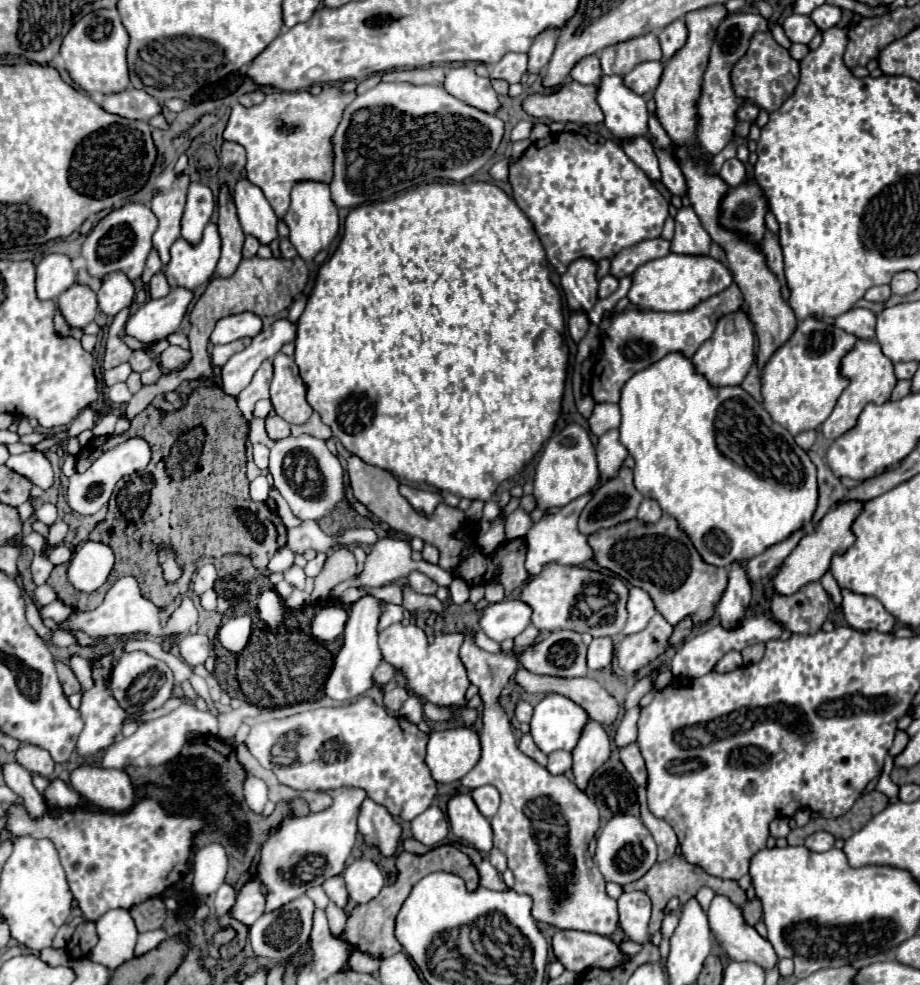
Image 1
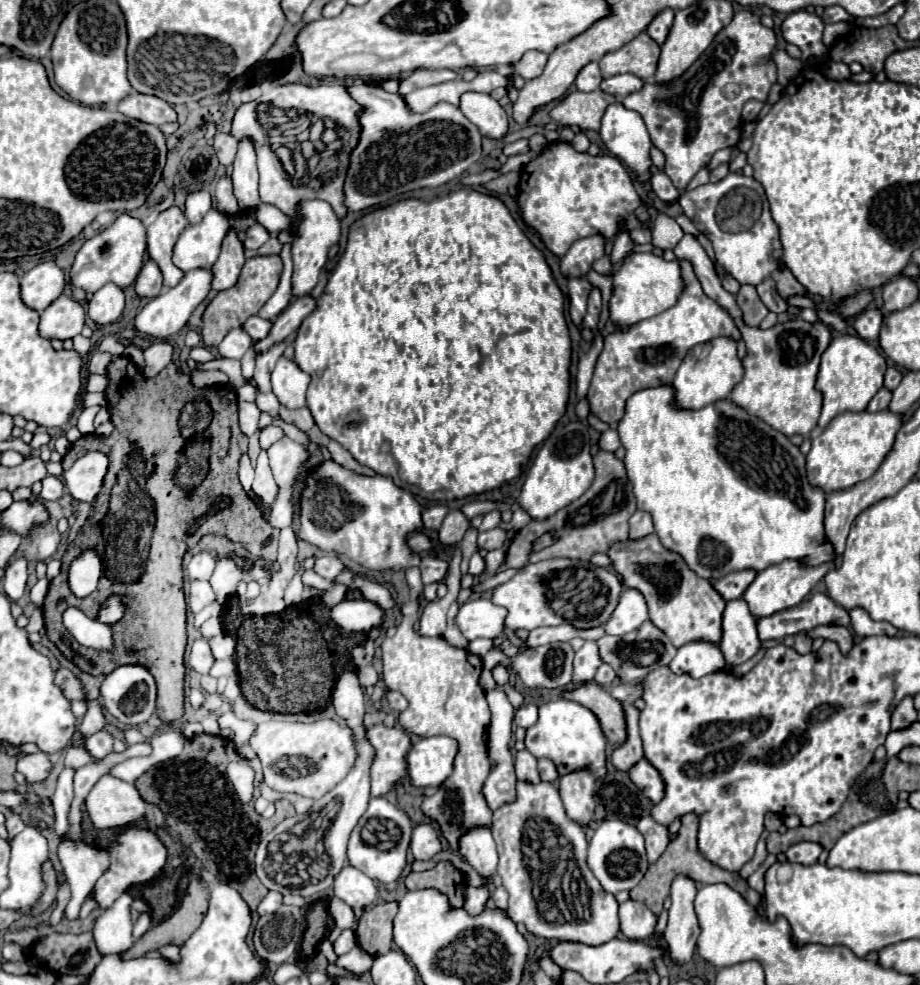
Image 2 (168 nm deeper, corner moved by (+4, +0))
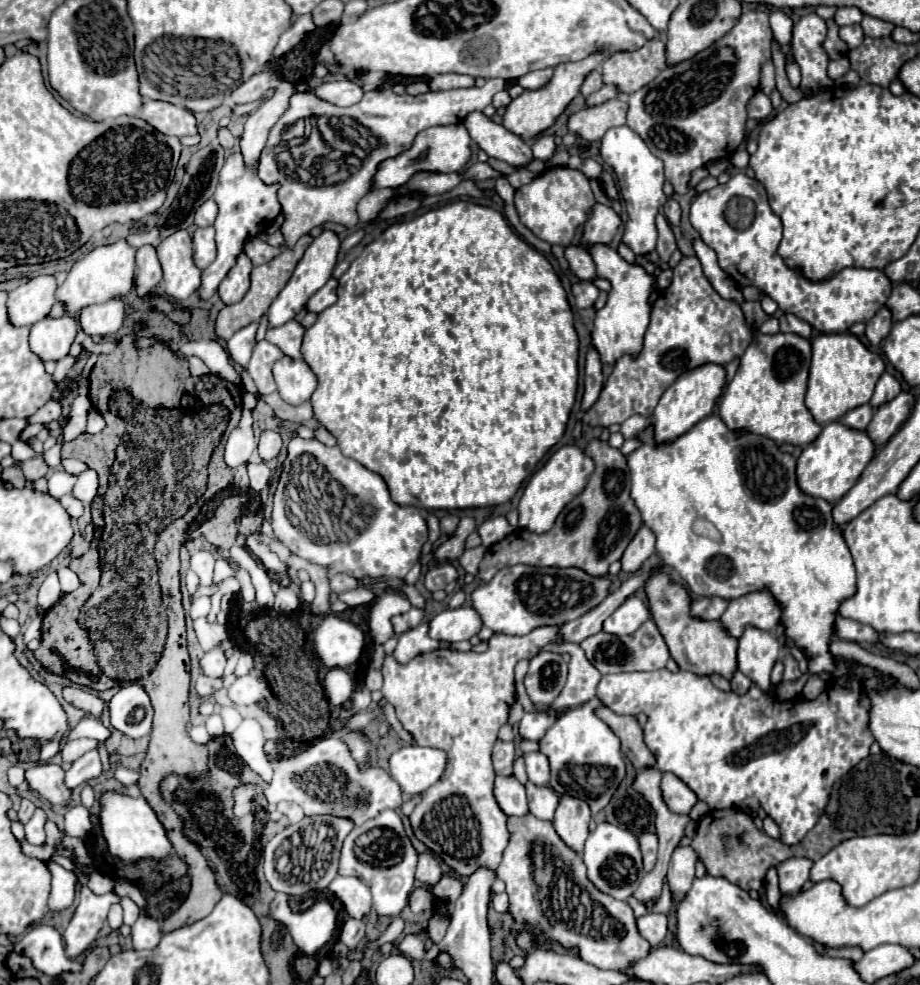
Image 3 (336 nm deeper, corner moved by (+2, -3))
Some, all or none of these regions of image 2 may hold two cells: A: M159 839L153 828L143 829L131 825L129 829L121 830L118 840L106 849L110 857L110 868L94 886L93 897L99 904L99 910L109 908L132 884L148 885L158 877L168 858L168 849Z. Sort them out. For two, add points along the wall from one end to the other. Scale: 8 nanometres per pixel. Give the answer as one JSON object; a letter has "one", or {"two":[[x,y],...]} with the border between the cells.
{"A":"one"}

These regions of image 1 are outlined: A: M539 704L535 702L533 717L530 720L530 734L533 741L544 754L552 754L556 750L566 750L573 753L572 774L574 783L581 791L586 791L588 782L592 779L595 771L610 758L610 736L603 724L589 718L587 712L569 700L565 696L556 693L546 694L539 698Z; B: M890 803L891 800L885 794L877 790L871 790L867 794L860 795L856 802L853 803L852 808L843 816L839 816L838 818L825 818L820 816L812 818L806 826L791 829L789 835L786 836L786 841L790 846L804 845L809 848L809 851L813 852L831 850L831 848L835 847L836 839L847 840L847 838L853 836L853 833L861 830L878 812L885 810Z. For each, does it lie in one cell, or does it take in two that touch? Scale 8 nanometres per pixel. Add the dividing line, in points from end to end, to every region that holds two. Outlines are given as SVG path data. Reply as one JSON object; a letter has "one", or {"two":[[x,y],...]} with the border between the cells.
{"A":{"two":[[589,718],[582,727],[572,751]]},"B":{"two":[[836,838],[829,831],[820,830],[809,835],[804,840],[804,844]]}}

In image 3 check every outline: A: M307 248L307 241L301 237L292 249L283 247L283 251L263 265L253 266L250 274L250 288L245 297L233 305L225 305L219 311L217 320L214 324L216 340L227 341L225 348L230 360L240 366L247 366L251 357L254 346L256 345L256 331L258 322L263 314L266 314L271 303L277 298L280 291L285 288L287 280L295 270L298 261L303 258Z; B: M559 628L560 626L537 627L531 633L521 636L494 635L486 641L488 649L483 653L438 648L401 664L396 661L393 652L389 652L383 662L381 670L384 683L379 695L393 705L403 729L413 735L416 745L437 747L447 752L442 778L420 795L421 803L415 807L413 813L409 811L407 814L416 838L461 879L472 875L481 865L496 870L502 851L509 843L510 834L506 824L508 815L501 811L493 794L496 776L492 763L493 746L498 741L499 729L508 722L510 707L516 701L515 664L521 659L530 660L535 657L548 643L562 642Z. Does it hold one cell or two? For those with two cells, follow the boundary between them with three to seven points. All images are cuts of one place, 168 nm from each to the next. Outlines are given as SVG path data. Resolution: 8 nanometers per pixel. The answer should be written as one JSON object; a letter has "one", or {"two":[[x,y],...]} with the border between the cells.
{"A":{"two":[[257,322],[249,322],[242,326],[227,341]]},"B":"one"}

